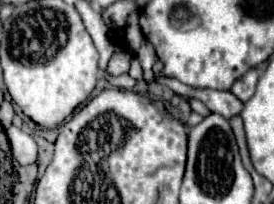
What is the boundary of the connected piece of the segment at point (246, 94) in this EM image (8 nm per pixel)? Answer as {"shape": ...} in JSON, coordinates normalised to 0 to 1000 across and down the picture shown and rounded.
{"shape":[[[905,338],[905,348],[847,417],[839,446],[891,505],[898,485],[912,485],[912,475],[927,466],[934,407],[942,407],[942,348],[934,348],[934,338]]]}

